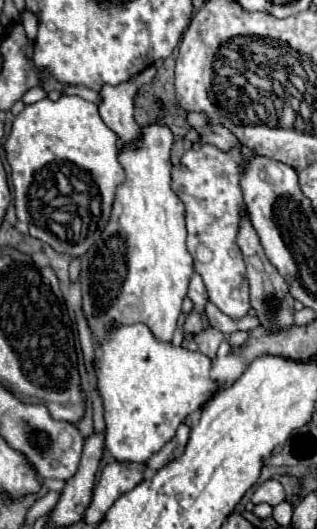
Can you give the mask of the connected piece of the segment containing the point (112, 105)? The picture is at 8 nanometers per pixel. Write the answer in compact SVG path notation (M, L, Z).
M150 65L142 73L130 77L130 81L124 81L122 85L104 85L98 91L100 117L124 143L140 137L140 127L134 123L134 95L142 85L150 83L154 75L156 67Z

